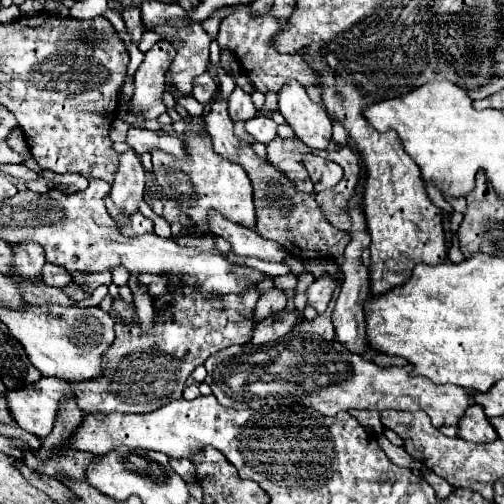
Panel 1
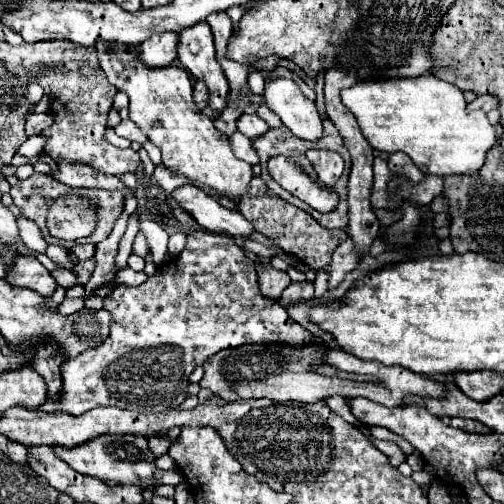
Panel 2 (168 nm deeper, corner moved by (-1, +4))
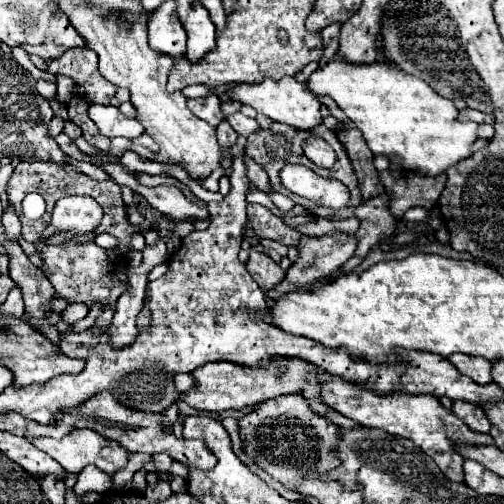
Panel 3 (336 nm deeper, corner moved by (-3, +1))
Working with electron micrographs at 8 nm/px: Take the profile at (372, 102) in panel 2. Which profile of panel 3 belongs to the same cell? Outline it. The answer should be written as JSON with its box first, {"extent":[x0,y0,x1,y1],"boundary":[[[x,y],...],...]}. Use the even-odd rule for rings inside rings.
{"extent":[308,53,478,177],"boundary":[[[336,53],[324,67],[310,75],[308,89],[334,99],[344,115],[362,131],[374,155],[386,155],[392,163],[408,171],[436,177],[472,155],[478,125],[458,121],[458,109],[450,99],[440,97],[426,81],[402,73],[396,65],[384,61],[356,65]]]}

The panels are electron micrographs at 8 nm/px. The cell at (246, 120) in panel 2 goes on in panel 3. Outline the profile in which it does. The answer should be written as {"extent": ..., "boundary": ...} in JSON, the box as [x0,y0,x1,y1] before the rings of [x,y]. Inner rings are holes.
{"extent":[226,111,258,137],"boundary":[[[236,111],[236,113],[228,115],[228,117],[226,117],[226,121],[232,125],[232,129],[234,129],[238,135],[244,135],[244,137],[248,137],[250,133],[254,133],[254,131],[258,129],[256,119],[250,119],[250,117],[242,115],[240,111]]]}

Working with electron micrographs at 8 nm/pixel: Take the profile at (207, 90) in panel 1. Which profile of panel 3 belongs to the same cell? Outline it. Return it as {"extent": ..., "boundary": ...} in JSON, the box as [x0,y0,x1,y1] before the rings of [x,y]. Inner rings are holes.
{"extent":[186,95,224,127],"boundary":[[[206,95],[206,97],[200,97],[200,99],[188,99],[186,105],[190,107],[190,111],[198,119],[206,121],[212,127],[218,127],[220,121],[224,119],[224,113],[220,109],[220,99],[216,95]]]}

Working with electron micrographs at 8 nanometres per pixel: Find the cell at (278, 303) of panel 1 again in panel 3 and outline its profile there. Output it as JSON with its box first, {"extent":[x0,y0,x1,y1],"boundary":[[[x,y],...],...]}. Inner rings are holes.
{"extent":[246,249,284,289],"boundary":[[[252,249],[250,261],[246,267],[248,267],[248,273],[252,275],[252,279],[264,289],[272,289],[274,285],[278,285],[284,279],[284,271],[280,269],[280,265],[262,251]]]}

